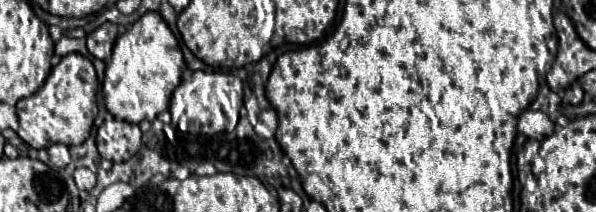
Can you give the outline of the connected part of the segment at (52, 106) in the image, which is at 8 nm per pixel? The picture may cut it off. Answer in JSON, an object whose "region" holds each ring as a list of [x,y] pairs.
{"region":[[[82,54],[64,56],[60,64],[52,68],[42,90],[18,102],[16,106],[20,120],[18,136],[32,148],[48,148],[50,144],[56,142],[62,142],[66,146],[82,144],[88,138],[94,118],[98,114],[96,108],[98,89],[96,70],[88,58],[84,58]]]}

